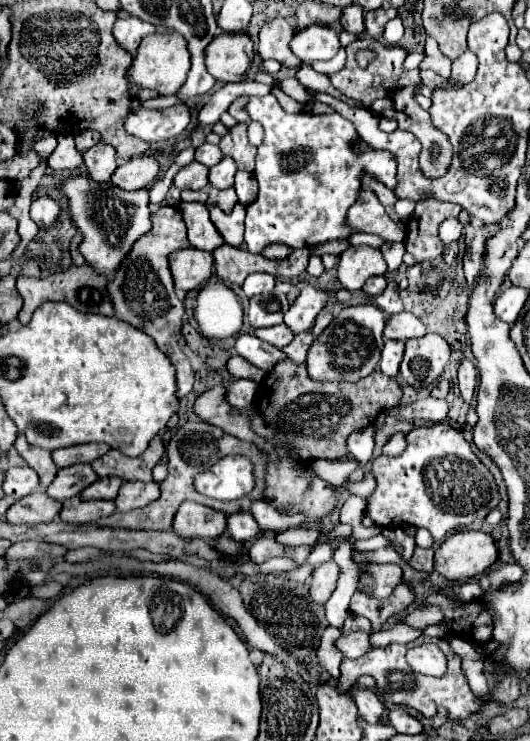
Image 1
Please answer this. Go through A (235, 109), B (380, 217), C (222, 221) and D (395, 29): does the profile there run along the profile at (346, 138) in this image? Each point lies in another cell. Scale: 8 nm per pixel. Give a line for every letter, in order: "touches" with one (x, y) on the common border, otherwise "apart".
A: touches (247, 110)
B: touches (347, 212)
C: touches (244, 225)
D: apart

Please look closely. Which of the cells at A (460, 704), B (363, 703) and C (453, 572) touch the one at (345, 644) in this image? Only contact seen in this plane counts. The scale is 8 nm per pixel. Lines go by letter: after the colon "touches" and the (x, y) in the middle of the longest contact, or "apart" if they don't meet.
A: touches (361, 656)
B: apart
C: apart

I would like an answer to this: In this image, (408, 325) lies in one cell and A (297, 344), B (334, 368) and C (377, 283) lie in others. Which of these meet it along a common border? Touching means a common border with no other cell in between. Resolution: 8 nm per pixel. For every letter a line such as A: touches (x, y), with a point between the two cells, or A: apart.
A: apart
B: touches (383, 329)
C: apart

